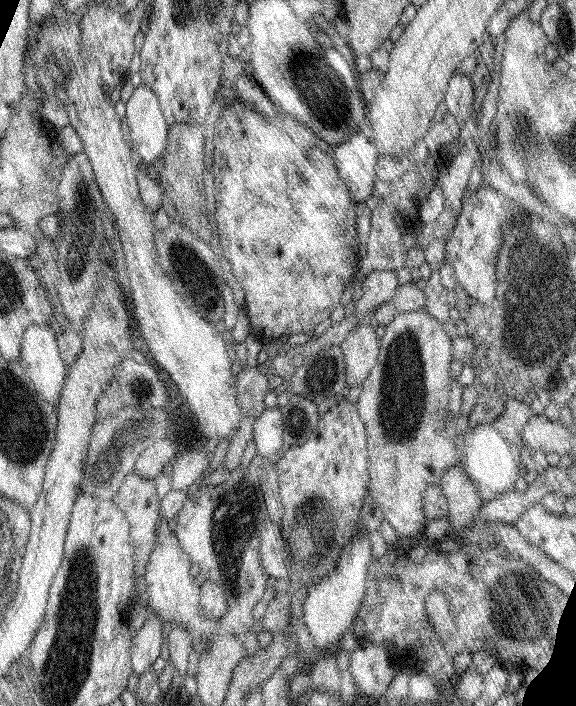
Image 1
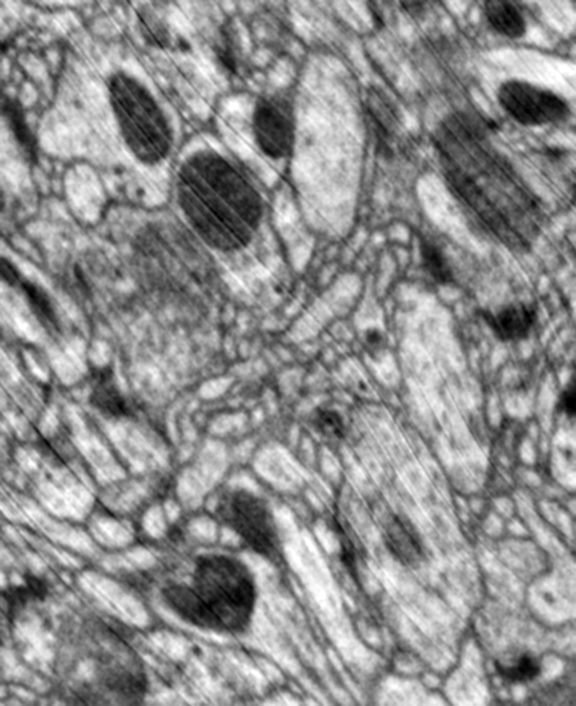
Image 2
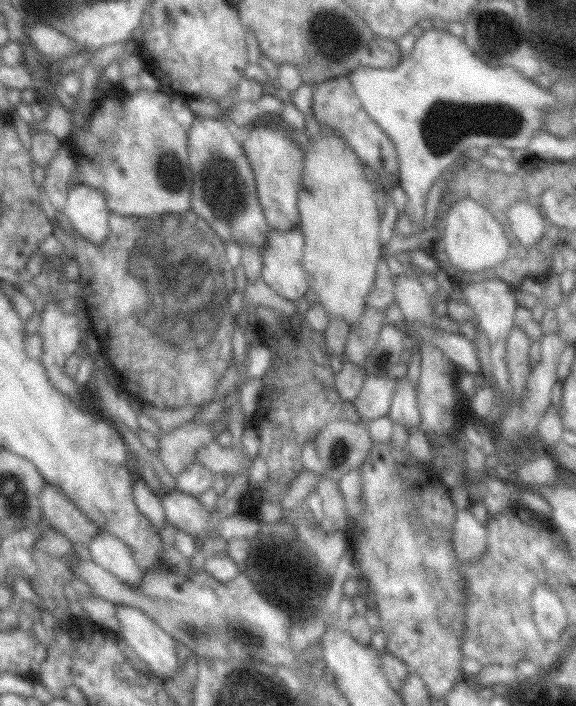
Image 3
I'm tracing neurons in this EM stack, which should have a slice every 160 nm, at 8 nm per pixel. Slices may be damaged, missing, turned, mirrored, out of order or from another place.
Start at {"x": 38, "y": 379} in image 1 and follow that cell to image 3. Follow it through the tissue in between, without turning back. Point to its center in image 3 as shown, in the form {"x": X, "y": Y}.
{"x": 109, "y": 553}

